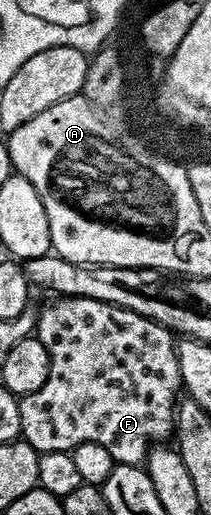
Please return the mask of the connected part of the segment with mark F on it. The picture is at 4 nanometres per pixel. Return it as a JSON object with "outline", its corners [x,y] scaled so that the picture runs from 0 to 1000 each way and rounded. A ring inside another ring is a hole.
{"outline":[[[275,577],[251,584],[261,588],[227,590],[199,606],[185,602],[171,612],[171,654],[209,670],[209,678],[227,678],[237,715],[227,717],[227,740],[209,748],[190,748],[190,755],[171,755],[171,763],[133,763],[85,775],[95,825],[104,827],[100,850],[185,880],[209,876],[346,878],[360,864],[450,860],[493,864],[493,872],[512,872],[512,880],[531,880],[545,901],[583,899],[630,907],[687,901],[716,866],[763,862],[773,856],[801,854],[787,852],[801,845],[810,850],[829,843],[834,792],[853,781],[853,761],[867,757],[829,652],[787,635],[725,627],[701,616],[682,616],[664,608],[626,608],[607,600],[526,588],[398,577]]]}

